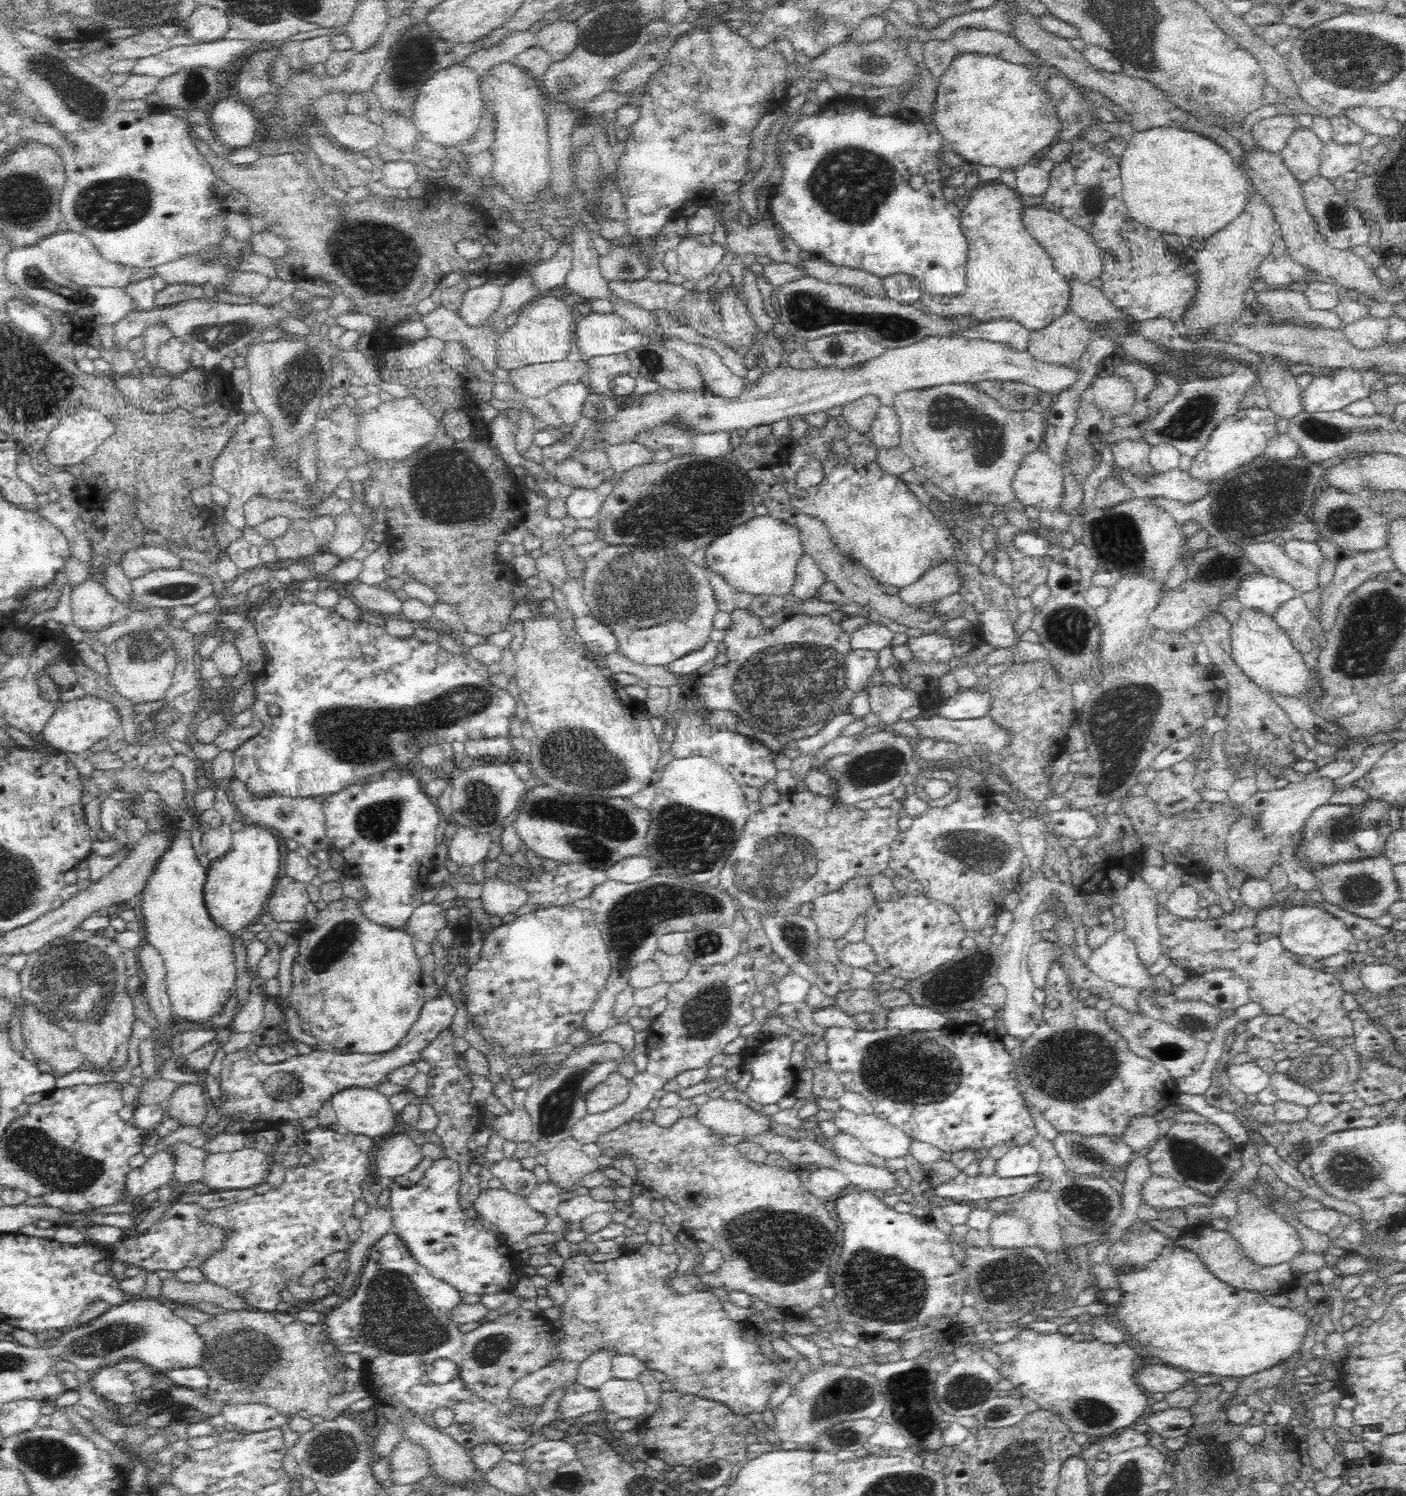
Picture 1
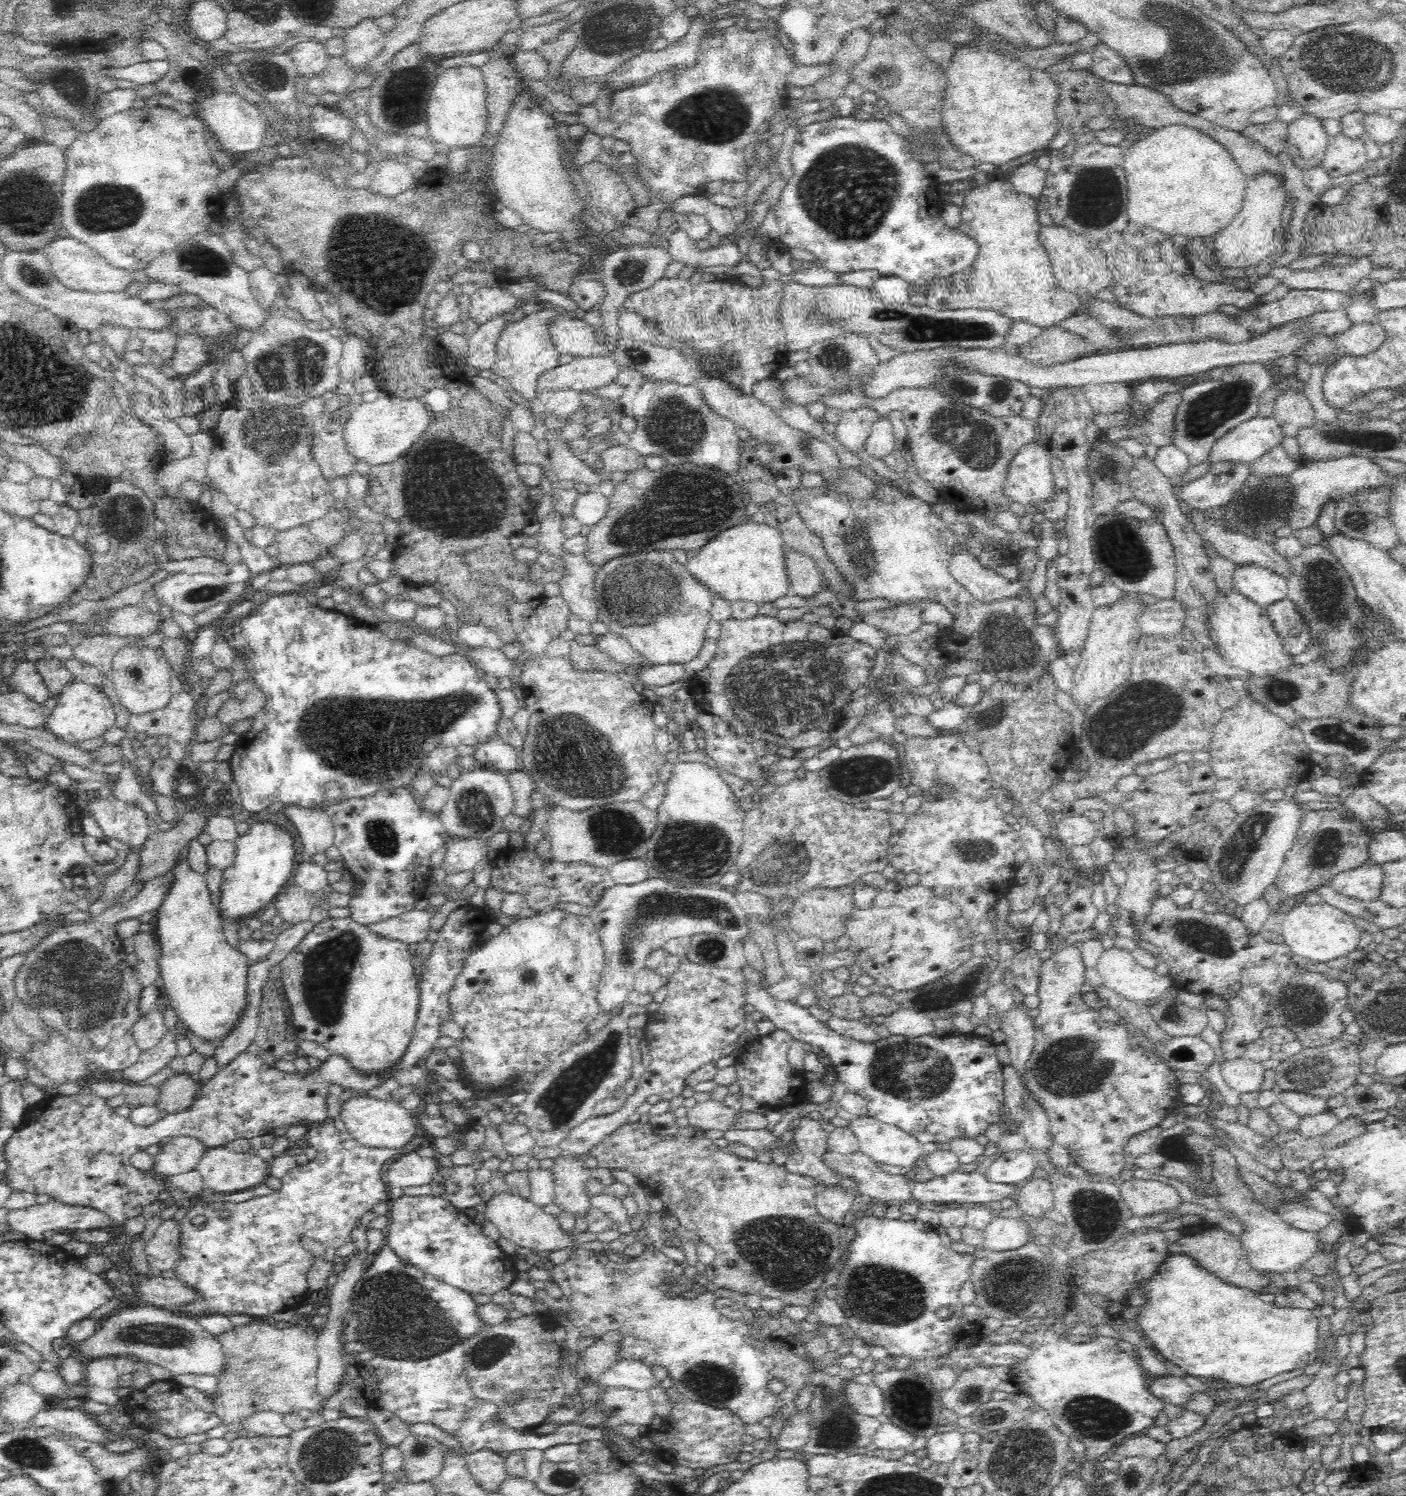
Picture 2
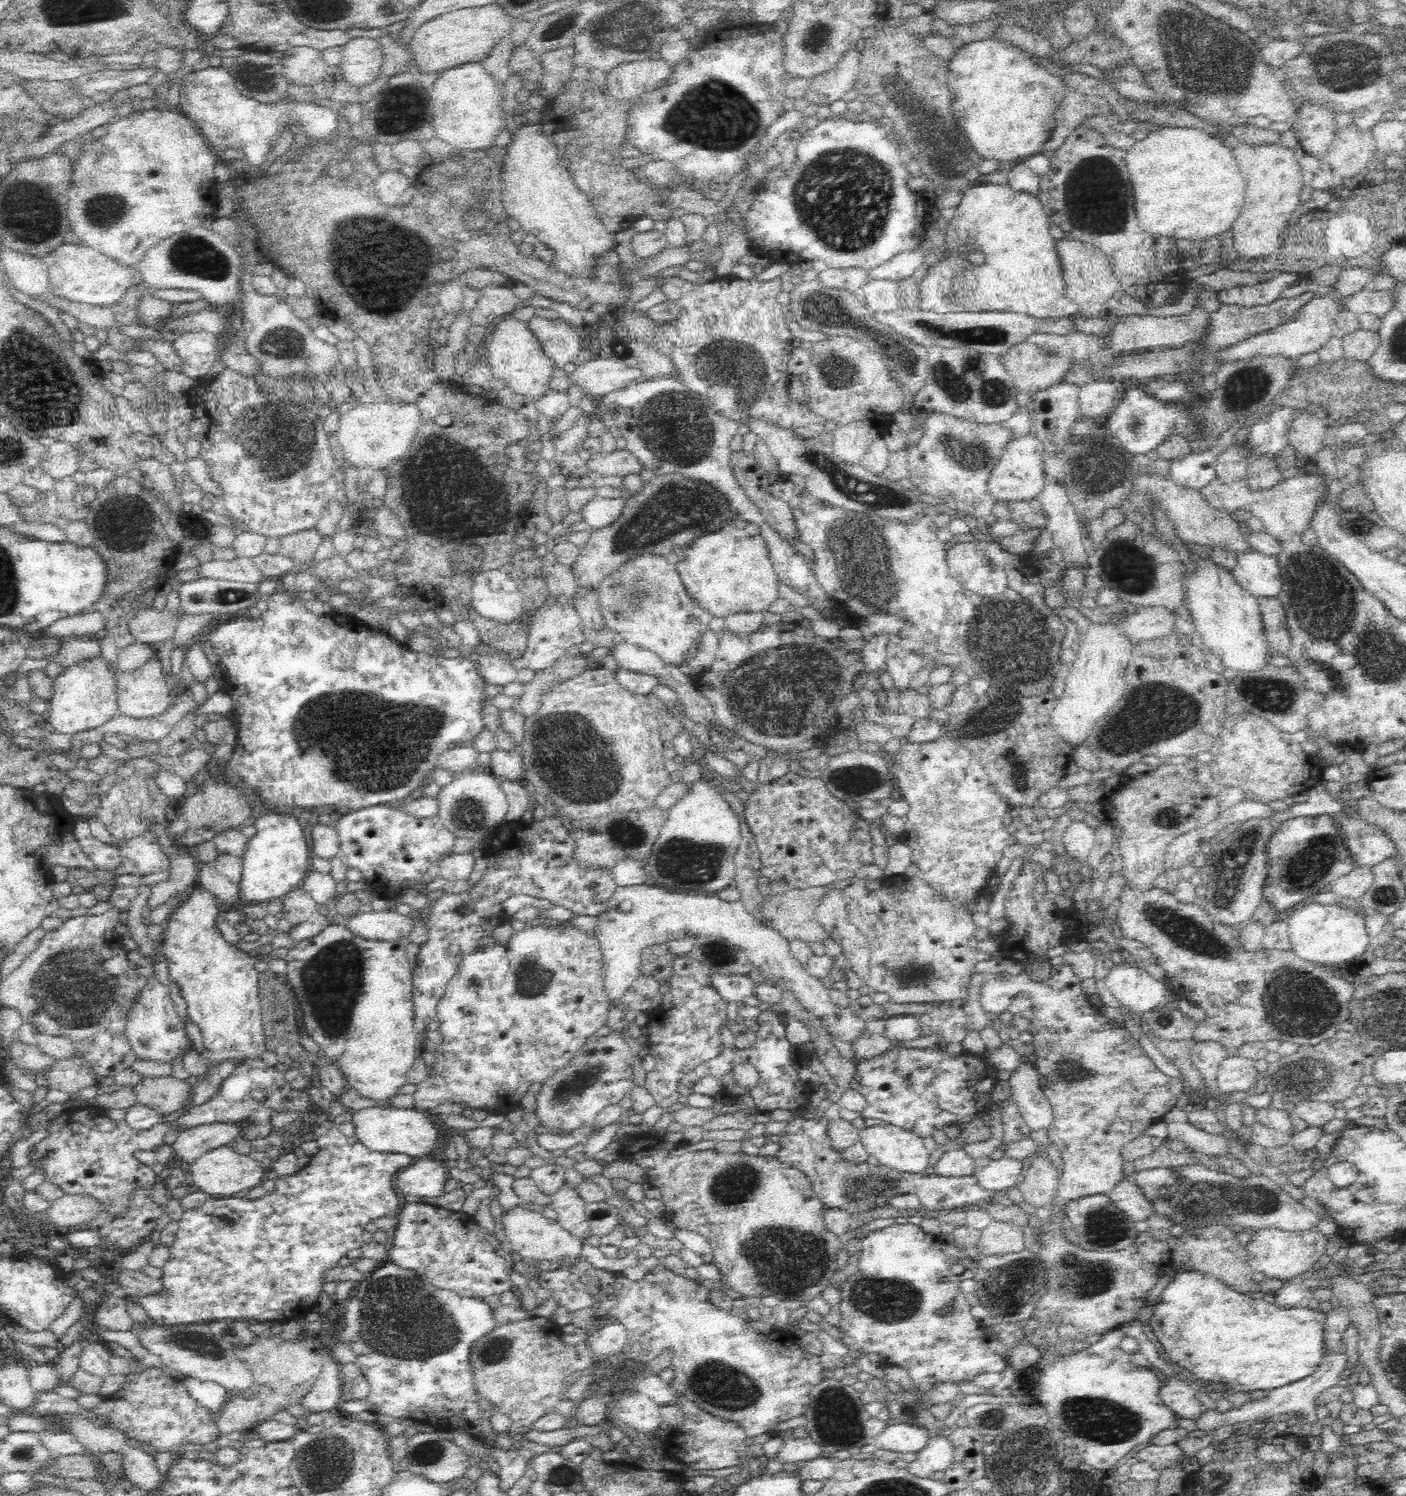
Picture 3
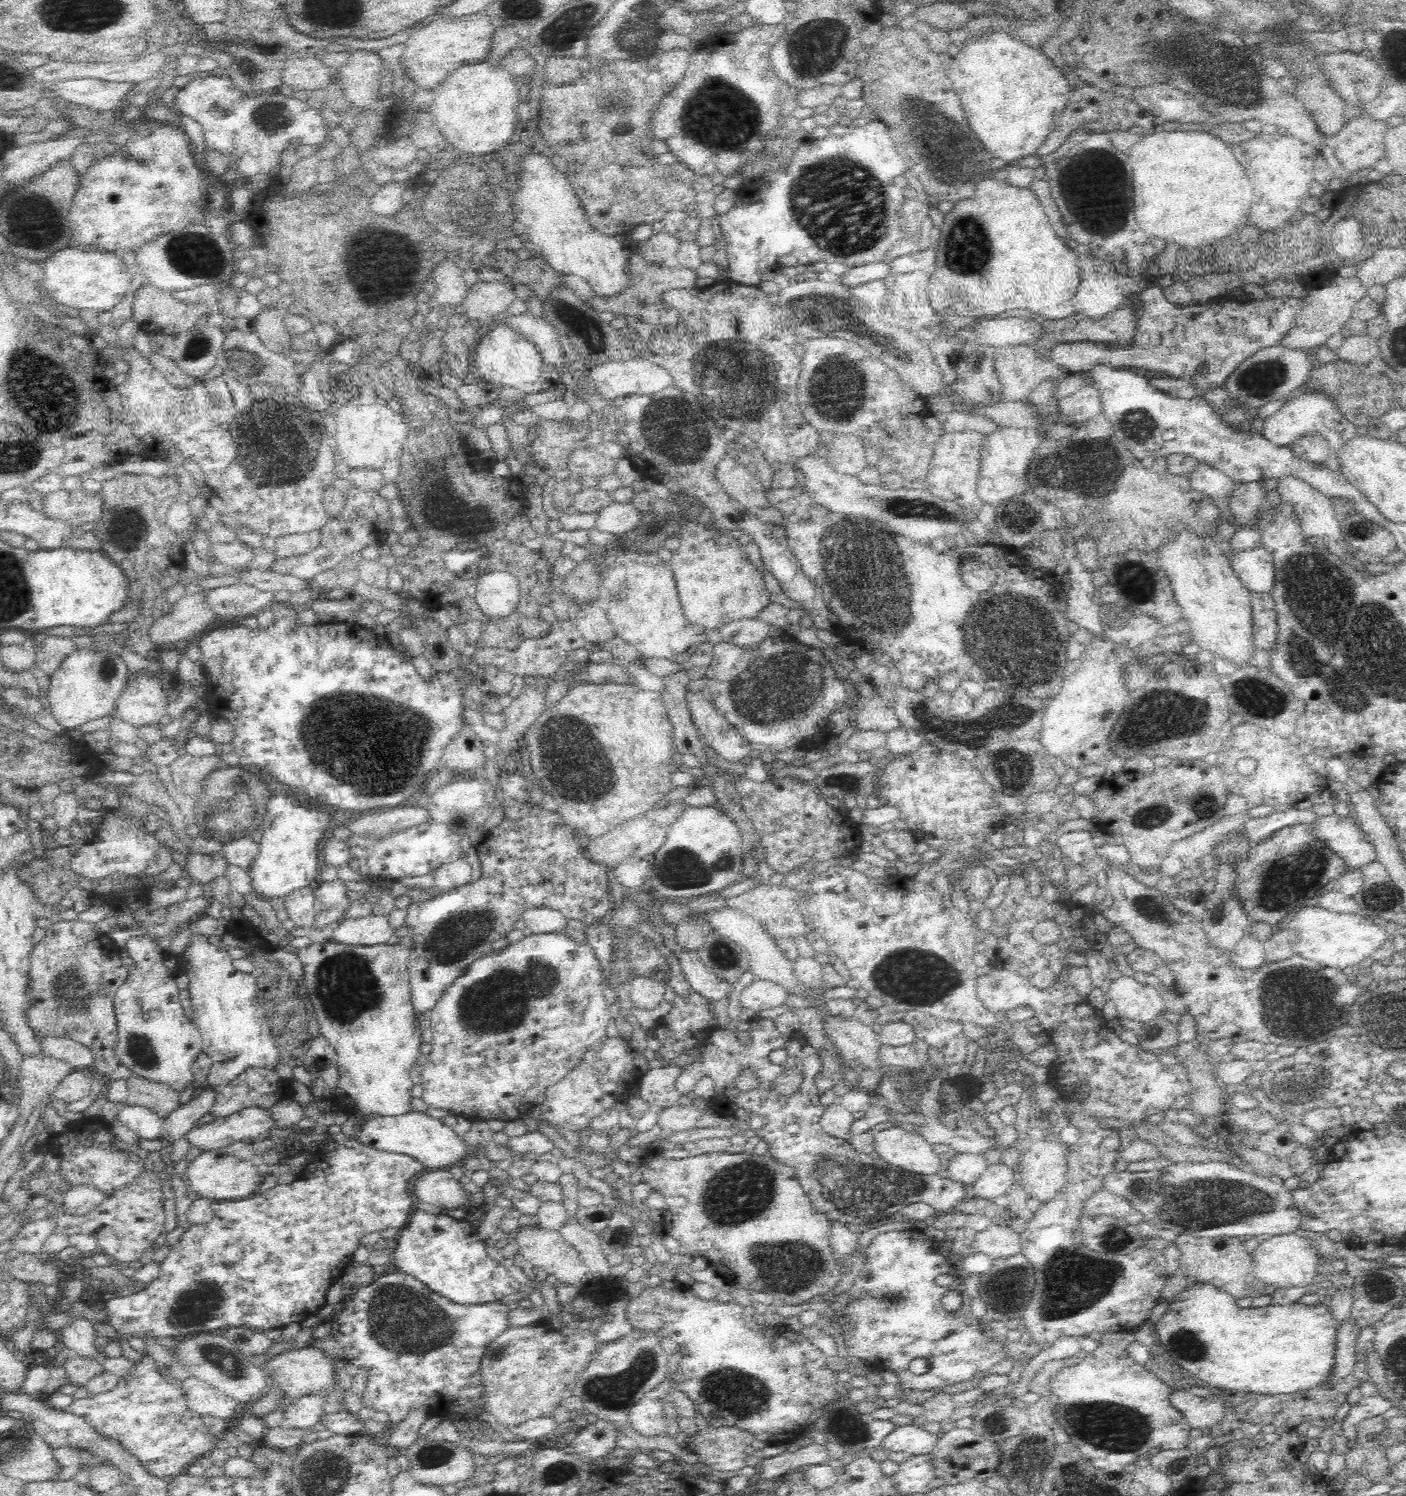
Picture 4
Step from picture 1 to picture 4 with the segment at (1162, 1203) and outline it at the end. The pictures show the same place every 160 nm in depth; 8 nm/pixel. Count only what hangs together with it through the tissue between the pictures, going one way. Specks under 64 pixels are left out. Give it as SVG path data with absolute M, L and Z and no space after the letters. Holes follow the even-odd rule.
M1102 1188L1084 1199L1082 1208L1078 1212L1079 1216L1086 1216L1086 1218L1107 1216L1108 1218L1122 1219L1133 1227L1143 1222L1141 1213L1134 1210L1127 1200L1112 1196L1112 1194Z

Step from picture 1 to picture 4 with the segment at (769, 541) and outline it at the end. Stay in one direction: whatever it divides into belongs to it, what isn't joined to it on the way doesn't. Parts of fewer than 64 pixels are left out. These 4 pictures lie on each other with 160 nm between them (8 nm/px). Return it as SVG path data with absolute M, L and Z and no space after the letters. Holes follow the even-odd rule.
M689 518L680 520L679 532L680 547L673 552L671 562L688 624L709 632L734 620L755 618L771 602L762 572L742 560L738 542L728 533L720 533L710 524L704 526L700 521Z

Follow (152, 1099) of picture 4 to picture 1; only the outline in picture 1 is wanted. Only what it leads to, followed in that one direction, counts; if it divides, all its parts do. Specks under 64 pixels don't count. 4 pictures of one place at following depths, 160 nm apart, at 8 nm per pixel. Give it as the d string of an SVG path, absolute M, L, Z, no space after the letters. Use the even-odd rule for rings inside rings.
M198 1082L178 1085L167 1098L167 1116L176 1118L189 1126L200 1126L207 1116L204 1100L205 1085Z

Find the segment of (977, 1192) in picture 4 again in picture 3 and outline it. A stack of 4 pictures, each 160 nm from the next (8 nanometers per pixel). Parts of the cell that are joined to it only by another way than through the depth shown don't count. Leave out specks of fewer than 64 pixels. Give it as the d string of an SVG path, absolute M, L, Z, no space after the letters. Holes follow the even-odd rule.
M1003 1156L998 1160L989 1160L986 1166L974 1175L982 1190L997 1193L1017 1186L1021 1182L1024 1172L1022 1161Z

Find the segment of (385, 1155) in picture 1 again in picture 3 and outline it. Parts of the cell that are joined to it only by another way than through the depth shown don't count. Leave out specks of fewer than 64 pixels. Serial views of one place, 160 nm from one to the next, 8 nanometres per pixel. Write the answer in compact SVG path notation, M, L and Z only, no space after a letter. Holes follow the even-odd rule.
M422 1158L398 1173L395 1186L404 1194L418 1198L440 1198L444 1194L444 1186L450 1179L448 1165L429 1158Z

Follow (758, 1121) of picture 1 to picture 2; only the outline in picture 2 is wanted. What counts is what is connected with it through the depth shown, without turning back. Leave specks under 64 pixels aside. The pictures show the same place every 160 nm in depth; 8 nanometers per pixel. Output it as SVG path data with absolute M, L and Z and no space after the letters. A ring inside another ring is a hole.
M711 1098L701 1103L697 1102L693 1108L689 1108L686 1118L694 1129L704 1132L710 1130L726 1132L734 1126L736 1114L738 1114L736 1108L729 1108L724 1102Z

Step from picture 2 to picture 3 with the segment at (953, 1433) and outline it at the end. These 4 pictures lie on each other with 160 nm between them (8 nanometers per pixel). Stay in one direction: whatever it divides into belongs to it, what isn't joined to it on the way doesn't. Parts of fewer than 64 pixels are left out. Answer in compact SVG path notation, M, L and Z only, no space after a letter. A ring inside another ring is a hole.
M945 1433L934 1436L924 1450L918 1453L918 1458L910 1462L905 1470L918 1479L930 1479L938 1470L946 1470L954 1460L954 1447L945 1437Z

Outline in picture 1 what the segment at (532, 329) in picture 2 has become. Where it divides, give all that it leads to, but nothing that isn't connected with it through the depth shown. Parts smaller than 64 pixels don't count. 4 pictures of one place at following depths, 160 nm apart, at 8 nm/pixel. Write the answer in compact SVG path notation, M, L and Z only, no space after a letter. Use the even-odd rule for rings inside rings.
M537 296L521 308L514 325L499 335L497 340L497 366L502 370L512 371L534 366L560 362L566 359L573 347L571 328L578 314L568 302L552 296Z

